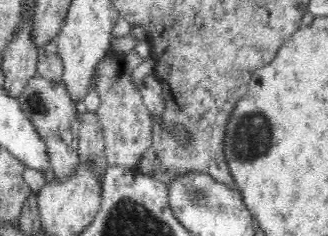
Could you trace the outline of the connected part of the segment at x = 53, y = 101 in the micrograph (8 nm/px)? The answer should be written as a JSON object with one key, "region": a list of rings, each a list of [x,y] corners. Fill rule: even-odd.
{"region":[[[36,74],[25,84],[18,101],[34,131],[37,131],[41,141],[45,142],[50,171],[54,175],[69,175],[80,159],[78,153],[80,117],[77,116],[75,101],[67,85],[62,80],[53,80]]]}

